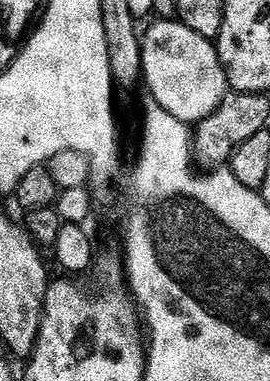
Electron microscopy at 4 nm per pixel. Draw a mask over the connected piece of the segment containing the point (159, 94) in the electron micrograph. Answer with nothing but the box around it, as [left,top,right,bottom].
[141,20,228,124]

